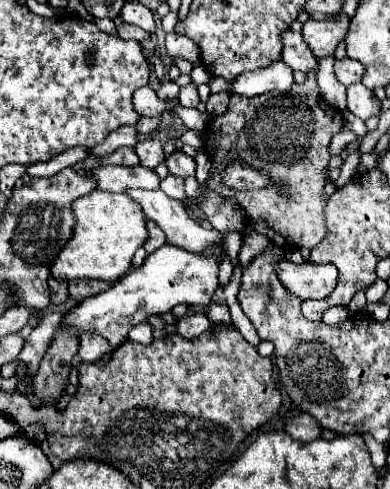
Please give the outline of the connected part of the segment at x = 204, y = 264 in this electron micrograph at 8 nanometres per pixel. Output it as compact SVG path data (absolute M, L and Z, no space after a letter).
M165 243L155 253L151 253L145 263L127 275L123 275L109 291L103 291L87 301L79 303L69 311L65 319L65 327L69 327L75 335L83 331L111 333L111 347L119 347L127 341L127 333L133 325L143 323L149 315L161 315L171 311L175 305L201 305L209 311L211 323L227 323L231 325L231 317L227 307L215 305L211 301L213 293L219 287L219 259L217 247L211 247L207 255L191 255L191 251L183 251L171 243Z

